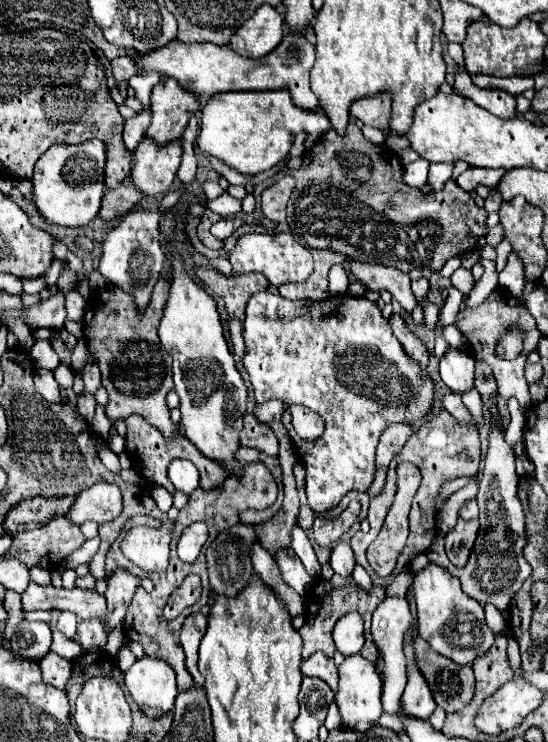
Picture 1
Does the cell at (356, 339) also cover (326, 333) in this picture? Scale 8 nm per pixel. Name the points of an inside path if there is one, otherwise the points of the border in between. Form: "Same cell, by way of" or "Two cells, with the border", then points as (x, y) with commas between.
Same cell, by way of (341, 331)

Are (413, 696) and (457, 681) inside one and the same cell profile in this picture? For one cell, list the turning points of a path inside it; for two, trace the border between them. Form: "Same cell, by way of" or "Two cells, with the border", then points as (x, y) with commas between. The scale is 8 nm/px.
Two cells, with the border (416, 633), (413, 644), (417, 664), (419, 670), (429, 683), (433, 698), (438, 707)

